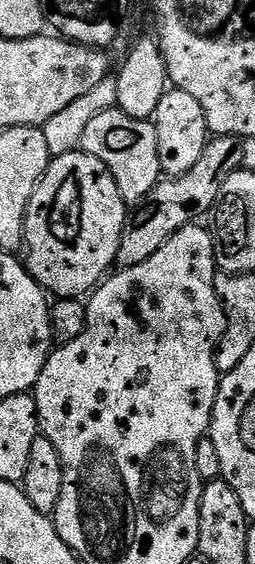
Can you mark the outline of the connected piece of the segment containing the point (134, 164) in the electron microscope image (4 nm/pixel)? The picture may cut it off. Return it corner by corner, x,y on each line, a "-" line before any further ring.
118,108
99,112
99,116
87,124
80,149
107,164
126,207
133,208
144,202
151,188
155,188
163,177
156,125
147,119
135,119

